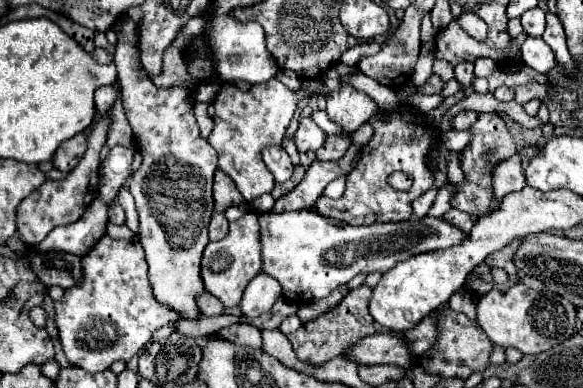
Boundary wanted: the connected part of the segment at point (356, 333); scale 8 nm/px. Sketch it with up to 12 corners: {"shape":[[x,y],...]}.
{"shape":[[372,289],[350,291],[334,309],[290,335],[310,365],[374,335]]}

